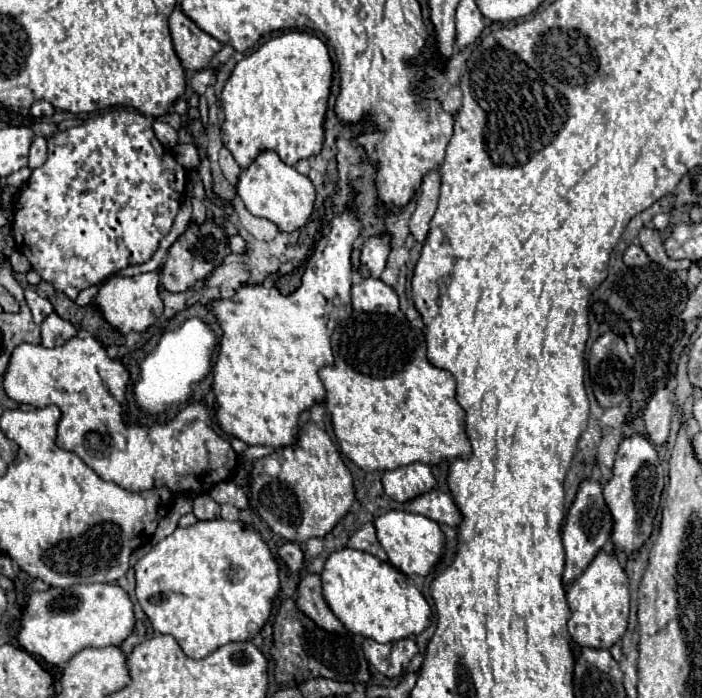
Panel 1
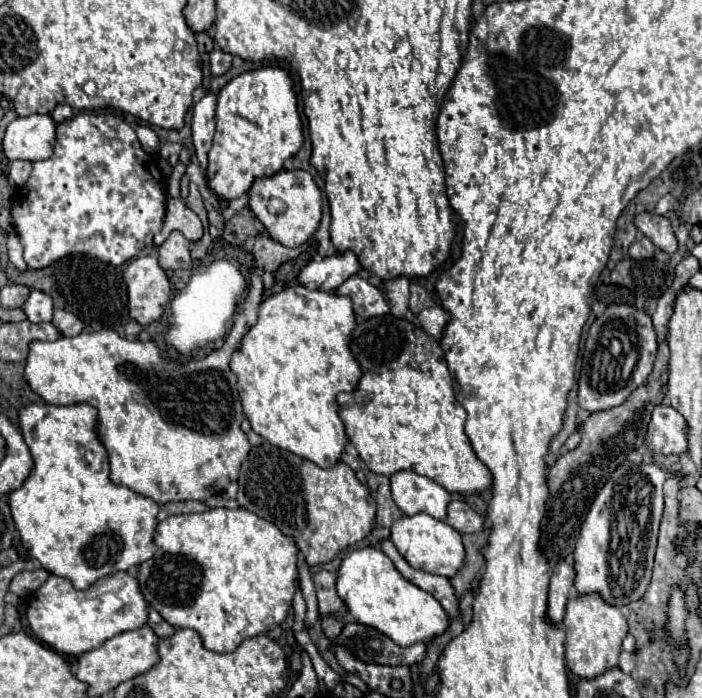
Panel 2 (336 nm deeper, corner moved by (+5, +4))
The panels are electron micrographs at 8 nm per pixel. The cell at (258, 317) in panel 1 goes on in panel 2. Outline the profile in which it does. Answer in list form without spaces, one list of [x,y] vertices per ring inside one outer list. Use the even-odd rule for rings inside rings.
[[[296,284],[272,294],[260,304],[258,322],[248,330],[240,350],[236,350],[230,360],[230,368],[238,376],[244,414],[248,416],[252,430],[270,444],[306,458],[320,468],[332,468],[340,460],[348,442],[344,422],[338,416],[336,396],[340,392],[354,392],[358,380],[362,378],[362,368],[358,366],[354,354],[350,354],[354,326],[356,318],[350,298],[322,290],[308,290],[306,286]]]

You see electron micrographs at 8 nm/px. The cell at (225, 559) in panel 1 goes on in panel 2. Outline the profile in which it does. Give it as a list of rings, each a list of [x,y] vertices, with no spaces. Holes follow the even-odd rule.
[[[210,508],[202,514],[182,514],[182,516],[168,516],[164,522],[158,524],[156,528],[156,546],[158,550],[154,552],[154,556],[150,560],[146,560],[144,564],[140,564],[140,570],[138,570],[138,582],[140,582],[140,590],[144,594],[144,598],[148,600],[148,604],[160,612],[160,616],[170,622],[174,628],[192,628],[196,630],[202,640],[204,640],[204,646],[208,650],[214,650],[214,652],[234,652],[242,640],[246,638],[252,638],[252,636],[258,636],[258,634],[266,634],[270,632],[272,628],[276,628],[278,624],[282,624],[282,620],[286,618],[290,606],[292,606],[292,598],[298,590],[298,546],[294,542],[294,538],[290,538],[288,534],[282,534],[278,526],[274,526],[272,522],[266,522],[264,518],[258,518],[256,514],[248,512],[246,508],[234,508],[234,510],[228,510],[228,508]]]

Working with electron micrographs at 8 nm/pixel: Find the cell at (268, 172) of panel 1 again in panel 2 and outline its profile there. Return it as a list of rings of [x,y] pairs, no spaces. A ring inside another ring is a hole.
[[[280,170],[278,174],[270,176],[270,178],[258,178],[250,192],[250,208],[256,214],[256,218],[266,226],[268,234],[272,240],[280,242],[282,246],[288,248],[296,248],[300,244],[304,244],[318,228],[320,218],[322,218],[322,194],[314,182],[314,178],[304,172],[304,170]],[[276,196],[280,200],[286,202],[286,212],[284,214],[270,214],[268,212],[268,200]]]

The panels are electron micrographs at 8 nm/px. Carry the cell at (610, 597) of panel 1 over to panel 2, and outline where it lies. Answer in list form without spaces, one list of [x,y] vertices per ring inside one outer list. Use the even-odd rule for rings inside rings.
[[[598,594],[578,596],[566,604],[564,630],[566,630],[566,666],[574,676],[596,678],[598,674],[604,674],[606,670],[618,666],[622,640],[628,634],[628,624],[620,608],[606,604]]]

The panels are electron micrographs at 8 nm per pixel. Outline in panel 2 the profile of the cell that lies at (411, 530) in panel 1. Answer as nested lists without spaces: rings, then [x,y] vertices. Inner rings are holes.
[[[428,514],[402,516],[400,520],[396,520],[392,524],[390,540],[394,542],[398,552],[406,558],[406,562],[416,570],[424,570],[424,572],[430,572],[430,574],[454,578],[456,572],[464,566],[466,552],[464,552],[464,546],[462,546],[460,532],[456,532],[450,524],[446,524],[442,520],[436,520]]]

